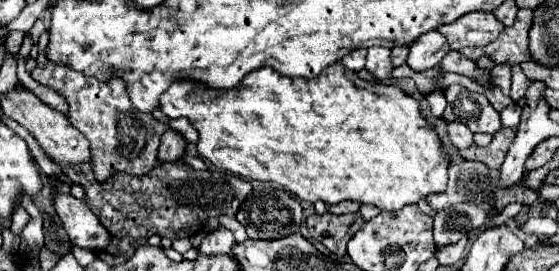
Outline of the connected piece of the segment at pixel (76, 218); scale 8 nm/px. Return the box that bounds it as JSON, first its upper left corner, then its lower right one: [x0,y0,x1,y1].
[53,193,109,249]

